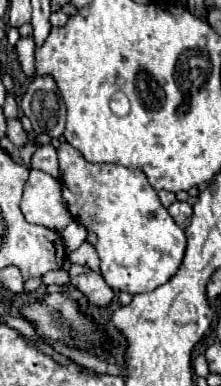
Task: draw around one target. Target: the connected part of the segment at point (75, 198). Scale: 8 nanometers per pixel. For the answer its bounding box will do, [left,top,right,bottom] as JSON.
[58,143,186,295]

